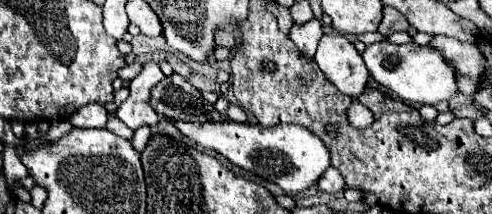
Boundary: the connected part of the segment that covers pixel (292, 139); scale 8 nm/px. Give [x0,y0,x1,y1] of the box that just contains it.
[176,105,330,195]

